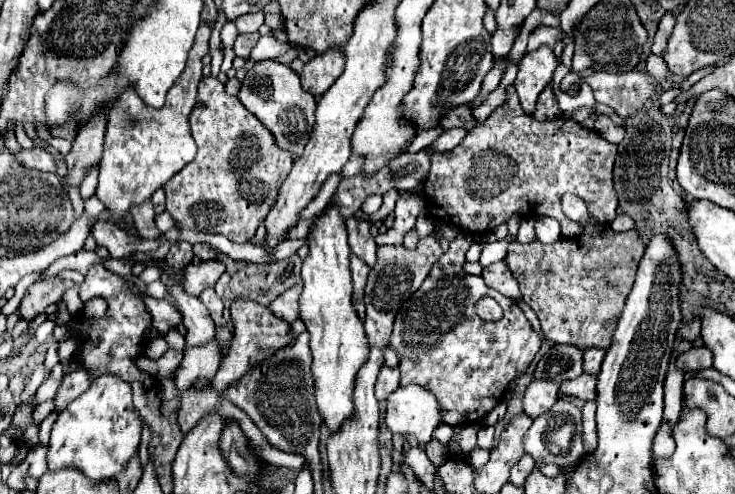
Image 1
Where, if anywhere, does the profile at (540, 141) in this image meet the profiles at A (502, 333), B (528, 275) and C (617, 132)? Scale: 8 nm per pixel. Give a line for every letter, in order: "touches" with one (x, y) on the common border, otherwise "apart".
A: touches (466, 232)
B: touches (574, 236)
C: touches (604, 137)

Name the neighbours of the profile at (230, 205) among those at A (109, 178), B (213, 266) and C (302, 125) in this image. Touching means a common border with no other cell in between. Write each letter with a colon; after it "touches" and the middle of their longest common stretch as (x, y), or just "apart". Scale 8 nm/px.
A: touches (195, 153)
B: apart
C: touches (265, 126)

